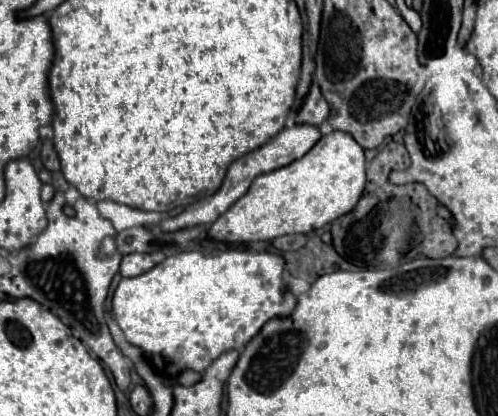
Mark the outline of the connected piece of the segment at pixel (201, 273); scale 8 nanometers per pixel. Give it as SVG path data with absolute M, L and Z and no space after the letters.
M251 250L178 252L140 276L122 278L112 296L112 314L116 316L126 340L146 350L150 364L158 374L174 378L186 368L204 372L206 366L210 366L210 362L214 362L222 352L232 348L240 350L270 318L288 316L294 310L296 298L290 292L282 292L282 270L282 256L267 251L260 254Z

